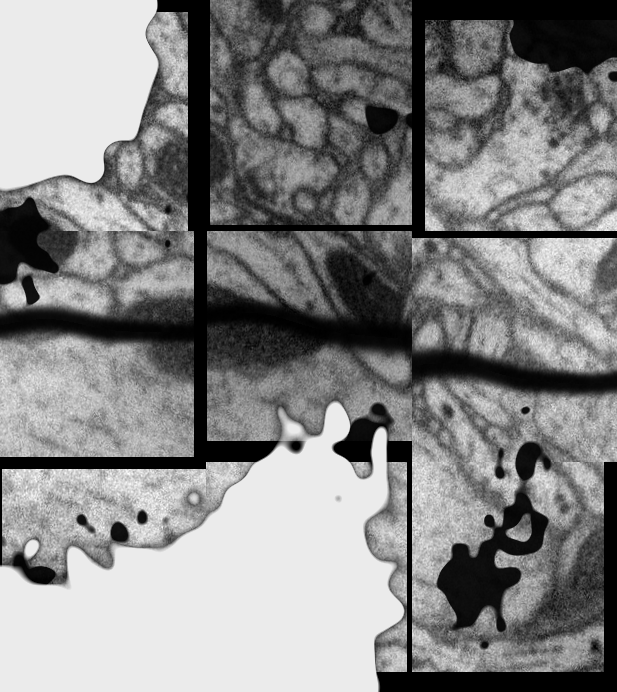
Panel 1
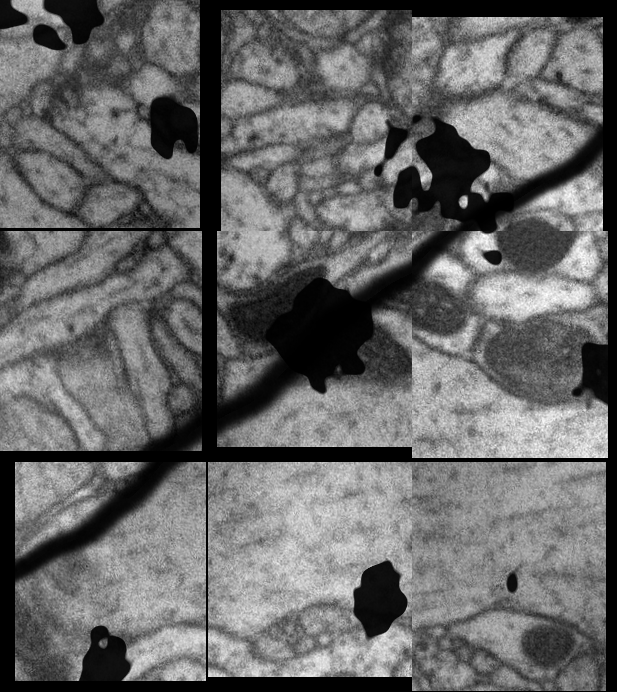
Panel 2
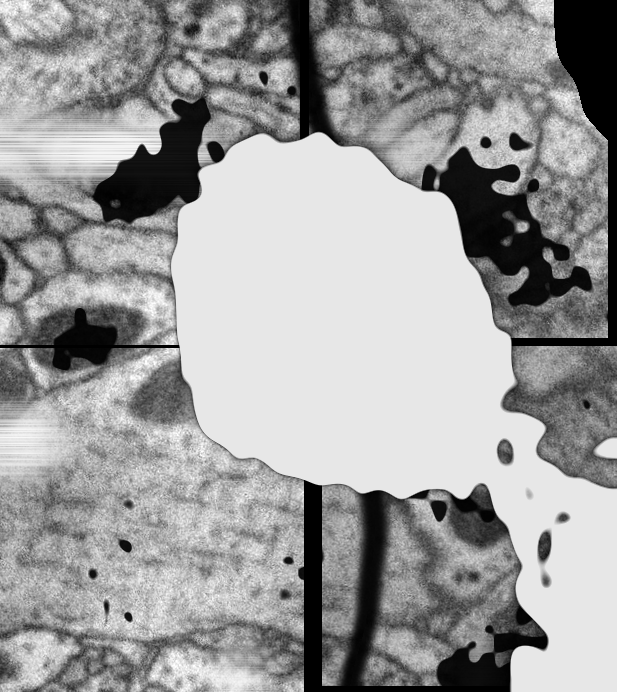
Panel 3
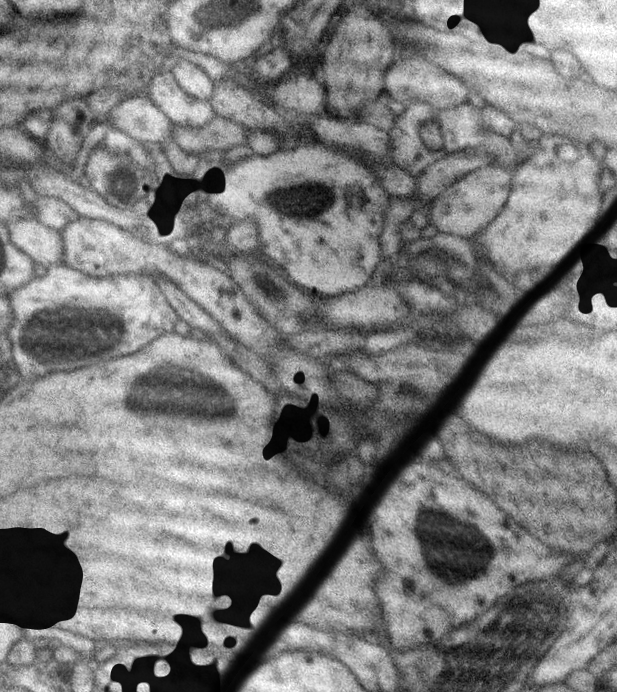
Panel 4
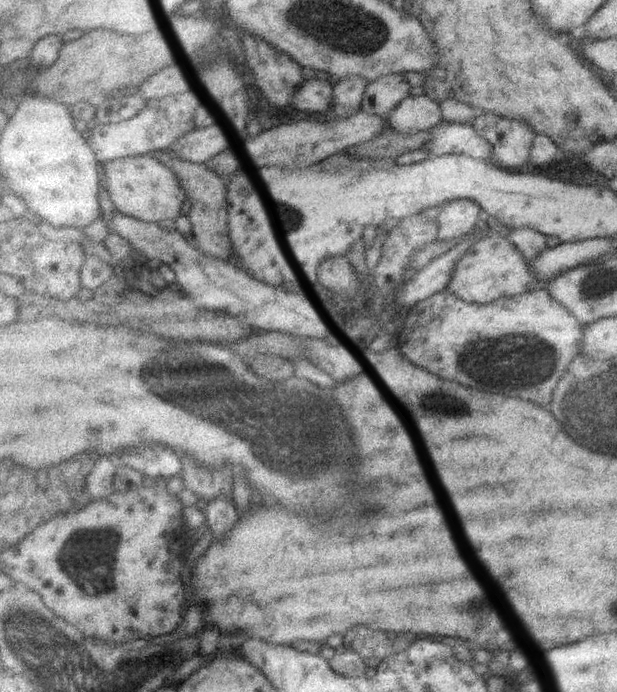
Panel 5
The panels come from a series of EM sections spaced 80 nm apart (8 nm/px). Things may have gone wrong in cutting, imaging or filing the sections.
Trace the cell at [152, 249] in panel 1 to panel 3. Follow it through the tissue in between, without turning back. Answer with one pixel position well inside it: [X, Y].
[45, 255]

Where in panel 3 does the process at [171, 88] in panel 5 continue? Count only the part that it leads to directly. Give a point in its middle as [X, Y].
[337, 44]

